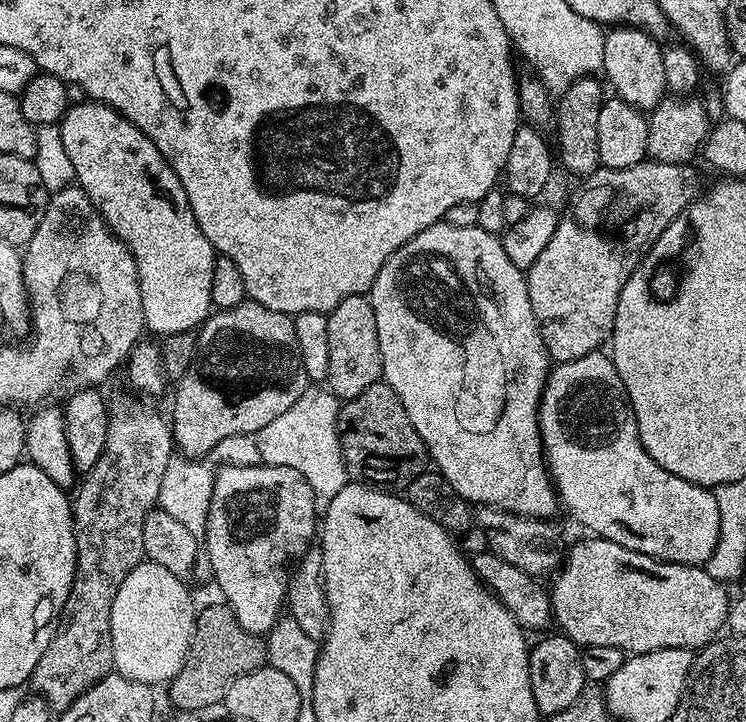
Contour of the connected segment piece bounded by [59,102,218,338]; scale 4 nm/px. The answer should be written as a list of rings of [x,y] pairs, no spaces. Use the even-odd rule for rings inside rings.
[[[73,103],[68,113],[61,118],[62,142],[74,166],[75,183],[100,211],[100,217],[106,221],[109,230],[132,251],[142,290],[145,329],[149,333],[157,332],[160,338],[199,329],[213,311],[210,278],[214,278],[214,262],[218,253],[202,234],[178,174],[174,174],[158,146],[154,146],[154,142],[150,142],[150,138],[146,138],[146,134],[142,134],[134,122],[130,122],[120,112],[115,112],[108,104],[83,103]]]

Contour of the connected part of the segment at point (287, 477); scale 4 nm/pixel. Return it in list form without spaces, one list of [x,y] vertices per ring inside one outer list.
[[[255,462],[256,464],[228,464],[224,469],[219,469],[214,478],[214,490],[210,498],[210,510],[208,511],[208,521],[206,522],[206,530],[202,537],[203,547],[210,558],[210,566],[212,567],[212,580],[214,584],[220,587],[223,603],[232,609],[234,615],[237,616],[238,622],[248,632],[255,634],[268,634],[272,631],[276,621],[280,619],[282,611],[285,609],[288,599],[288,581],[290,569],[294,562],[299,561],[309,549],[313,547],[314,537],[318,532],[318,507],[316,505],[315,494],[312,492],[310,484],[302,474],[289,466],[268,465],[263,462]]]

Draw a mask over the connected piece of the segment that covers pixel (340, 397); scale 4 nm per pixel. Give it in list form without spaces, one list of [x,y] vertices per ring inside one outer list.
[[[367,295],[351,296],[327,313],[329,326],[329,372],[326,388],[340,402],[358,398],[366,386],[381,383],[384,375],[378,326],[374,323],[372,301]]]

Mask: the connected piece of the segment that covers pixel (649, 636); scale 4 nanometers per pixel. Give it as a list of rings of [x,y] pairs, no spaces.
[[[588,538],[588,541],[580,540],[572,549],[567,549],[566,555],[562,560],[562,567],[555,573],[556,581],[550,584],[550,595],[552,603],[552,619],[555,626],[560,628],[559,631],[567,636],[569,640],[573,640],[577,646],[589,648],[590,646],[614,646],[621,648],[626,654],[635,654],[637,652],[653,652],[659,648],[690,648],[699,650],[706,644],[712,643],[717,639],[719,628],[725,627],[728,618],[728,605],[730,603],[730,595],[723,583],[714,578],[710,578],[710,574],[706,574],[706,570],[702,566],[694,564],[669,564],[666,560],[655,560],[652,556],[646,554],[638,554],[634,550],[626,550],[626,546],[618,546],[618,542],[610,542],[609,540],[601,540],[599,538]]]

